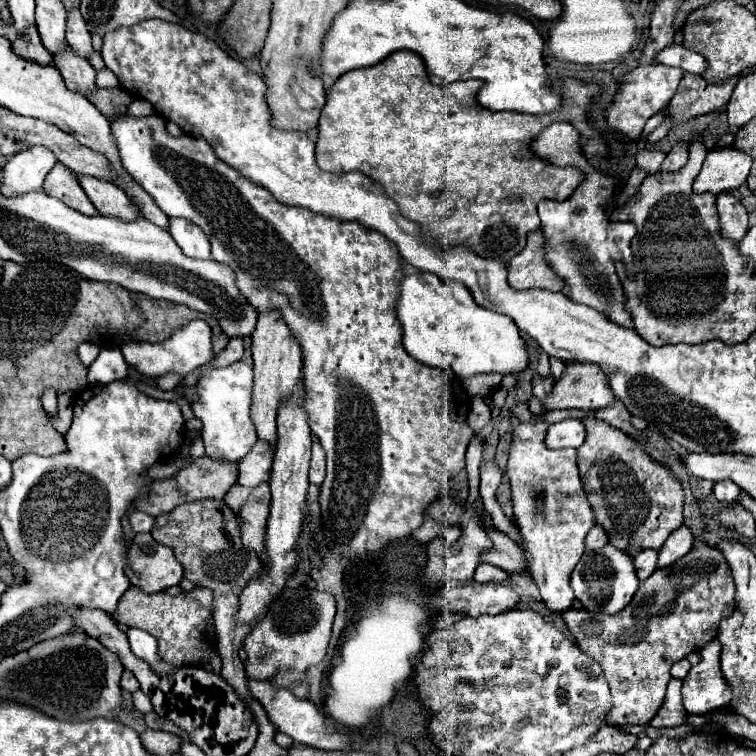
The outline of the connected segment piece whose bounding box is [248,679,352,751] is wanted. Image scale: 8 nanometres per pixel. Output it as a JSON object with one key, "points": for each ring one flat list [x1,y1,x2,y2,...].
{"points":[[248,679,248,689,250,689,252,697,256,697,262,703,262,707,266,709,274,727,278,731,290,735,294,741,298,741,302,745,310,745,314,749,324,749,324,751,340,751,340,749,346,749,352,745,348,735,342,729,324,723,324,715,312,701,300,701,300,699,292,697,292,693,288,693,288,689,272,689,270,681]]}

